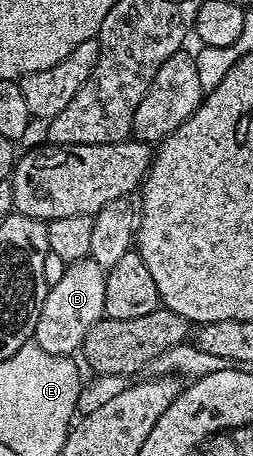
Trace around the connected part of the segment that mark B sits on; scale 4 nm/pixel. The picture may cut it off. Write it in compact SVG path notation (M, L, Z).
M81 259L65 268L63 278L49 288L35 325L32 342L52 355L68 355L80 352L81 343L91 325L95 325L105 315L105 277L107 272L94 259Z

